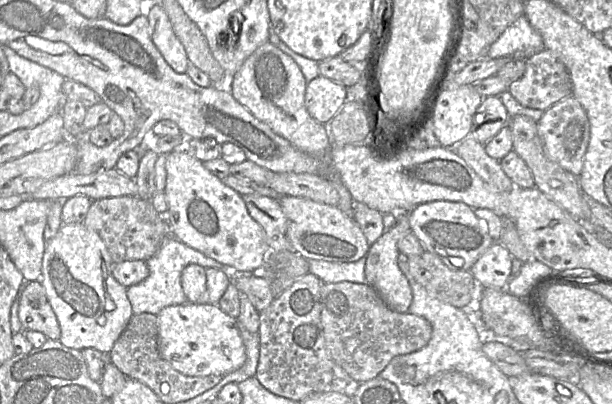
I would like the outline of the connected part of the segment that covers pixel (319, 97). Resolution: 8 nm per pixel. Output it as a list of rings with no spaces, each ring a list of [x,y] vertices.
[[[322,75],[307,83],[305,106],[319,123],[330,121],[346,102],[347,87]]]

